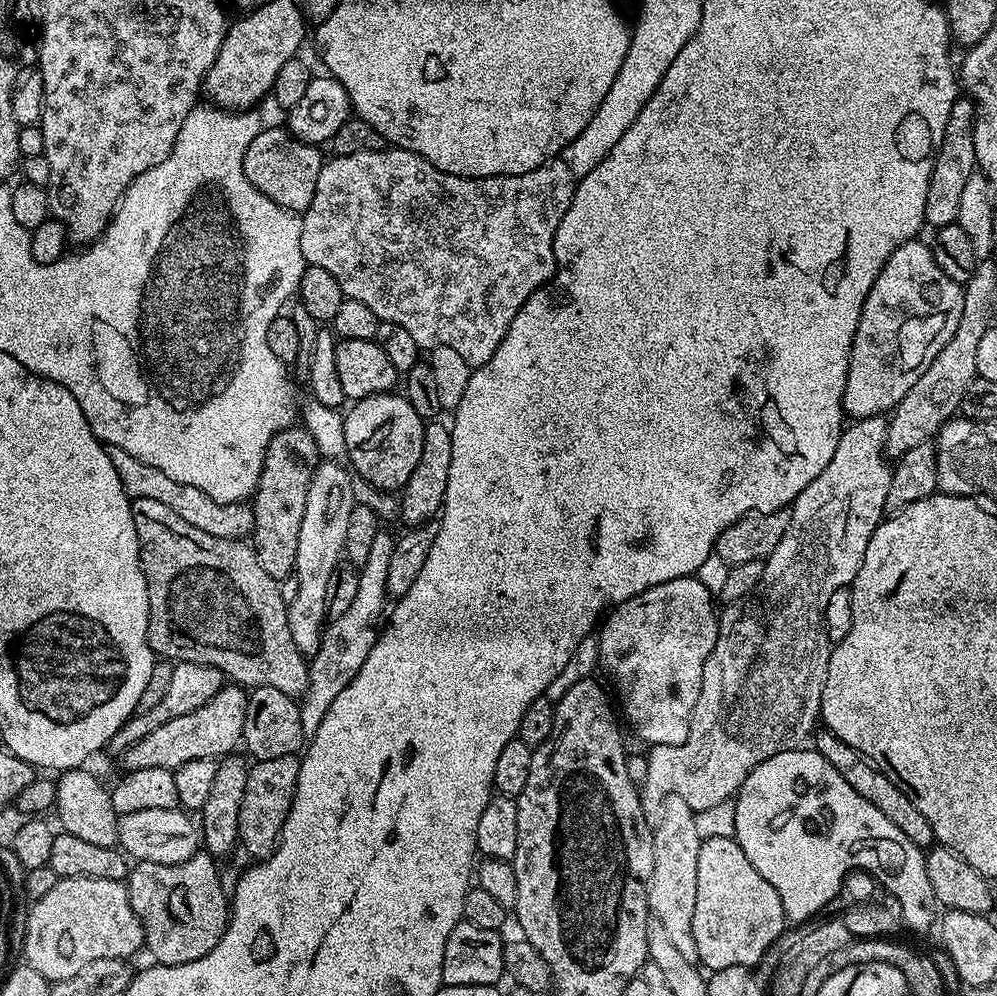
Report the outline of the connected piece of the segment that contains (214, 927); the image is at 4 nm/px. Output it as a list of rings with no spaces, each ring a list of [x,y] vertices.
[[[206,850],[195,852],[186,862],[155,864],[145,860],[131,865],[128,897],[134,914],[144,931],[144,948],[152,951],[151,959],[158,964],[194,962],[222,938],[230,915],[230,896],[220,885],[217,861]]]

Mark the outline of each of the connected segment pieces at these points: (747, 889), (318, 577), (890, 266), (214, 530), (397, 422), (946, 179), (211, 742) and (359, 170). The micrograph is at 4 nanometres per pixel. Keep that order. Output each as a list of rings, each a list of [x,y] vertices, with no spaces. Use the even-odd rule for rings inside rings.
[[[705,835],[698,850],[698,898],[694,901],[694,946],[698,946],[699,963],[712,972],[726,966],[752,968],[783,934],[784,924],[778,890],[750,866],[739,842]]]
[[[340,462],[317,463],[312,475],[310,490],[306,494],[302,530],[298,530],[298,550],[294,569],[294,574],[298,578],[298,594],[294,594],[294,602],[287,605],[290,638],[294,638],[294,646],[298,646],[298,650],[306,658],[318,654],[324,637],[326,582],[330,582],[330,574],[334,574],[334,566],[342,562],[346,542],[346,525],[348,525],[350,510],[354,503],[353,473],[343,463],[341,464]]]
[[[920,238],[907,240],[898,246],[898,250],[886,258],[886,266],[882,266],[878,278],[874,278],[874,286],[870,286],[870,294],[866,294],[862,318],[850,350],[850,370],[846,374],[844,411],[849,417],[861,420],[867,416],[891,413],[896,404],[906,398],[910,386],[914,386],[914,382],[926,374],[930,362],[942,354],[942,346],[954,338],[954,330],[958,330],[958,322],[962,322],[963,287],[954,282],[954,278],[946,278],[942,266],[934,262],[931,247],[922,241]]]
[[[109,447],[108,453],[110,454],[110,462],[114,462],[114,470],[118,470],[118,478],[122,478],[122,486],[126,490],[126,494],[132,500],[154,498],[154,502],[162,502],[162,506],[174,510],[174,514],[178,514],[178,518],[186,518],[186,522],[190,522],[190,526],[198,526],[198,530],[206,530],[206,534],[214,534],[218,538],[244,540],[251,537],[254,526],[251,503],[219,504],[214,502],[214,498],[210,498],[210,494],[202,494],[202,490],[196,489],[195,486],[186,486],[186,482],[174,482],[174,478],[162,474],[162,470],[157,470],[155,466],[146,466],[146,462],[138,462],[138,458],[126,454],[126,450]]]
[[[395,391],[367,396],[351,407],[344,416],[346,460],[351,471],[382,492],[392,494],[403,489],[418,466],[418,458],[422,458],[426,422],[410,406],[407,396]]]
[[[957,98],[952,104],[950,118],[946,122],[946,134],[942,134],[942,146],[936,151],[936,161],[930,174],[930,190],[926,190],[924,223],[933,229],[956,223],[958,206],[966,182],[972,173],[977,171],[972,129],[972,120],[975,116],[976,106],[971,100]]]
[[[225,683],[223,688],[214,694],[206,706],[198,706],[190,714],[182,714],[182,718],[173,718],[166,726],[158,726],[122,753],[124,768],[129,772],[134,770],[150,770],[151,768],[182,767],[186,762],[194,762],[194,758],[224,758],[237,751],[238,745],[244,738],[246,726],[246,706],[248,692],[241,685]]]
[[[386,146],[381,152],[332,156],[322,166],[314,198],[307,210],[302,213],[304,262],[305,265],[322,266],[322,270],[327,270],[338,281],[338,286],[342,286],[347,299],[370,306],[370,310],[374,310],[374,314],[381,321],[394,322],[402,326],[402,330],[408,331],[414,342],[418,342],[421,350],[450,346],[450,350],[458,350],[458,354],[462,354],[462,358],[466,358],[466,362],[473,368],[481,368],[486,362],[490,362],[494,350],[498,350],[502,338],[506,338],[506,330],[510,330],[510,322],[514,322],[514,314],[522,310],[526,298],[530,298],[530,294],[534,294],[548,283],[556,273],[556,255],[552,249],[554,234],[558,230],[558,222],[562,222],[562,214],[570,210],[577,183],[577,177],[573,176],[570,166],[566,166],[563,158],[550,160],[538,166],[538,170],[530,170],[517,176],[471,177],[446,174],[430,162],[426,162],[426,158],[395,146]]]

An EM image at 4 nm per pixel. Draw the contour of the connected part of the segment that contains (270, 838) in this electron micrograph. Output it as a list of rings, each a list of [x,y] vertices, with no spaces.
[[[299,755],[256,760],[249,767],[246,794],[242,798],[242,810],[238,810],[238,834],[239,843],[253,856],[251,858],[253,861],[266,860],[268,855],[276,850],[280,831],[294,802],[299,769]]]

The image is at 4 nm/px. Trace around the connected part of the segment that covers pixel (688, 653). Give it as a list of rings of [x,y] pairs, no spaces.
[[[696,576],[674,578],[670,582],[662,582],[658,586],[650,586],[650,590],[642,590],[642,594],[632,596],[626,602],[616,605],[615,608],[607,613],[606,619],[603,621],[602,627],[599,629],[600,664],[602,665],[602,668],[605,668],[605,670],[612,675],[612,680],[616,683],[617,693],[615,692],[615,695],[618,697],[618,704],[622,709],[623,719],[626,721],[626,724],[626,719],[628,719],[629,725],[627,724],[627,727],[630,731],[636,734],[638,738],[644,739],[649,746],[653,744],[678,746],[679,744],[684,744],[686,738],[690,738],[694,706],[698,706],[698,694],[702,690],[702,666],[706,666],[706,658],[710,658],[710,650],[714,650],[716,639],[720,633],[718,608],[715,608],[715,606],[712,605],[712,600],[714,600],[713,592],[706,590],[706,586],[702,586],[702,582]]]

